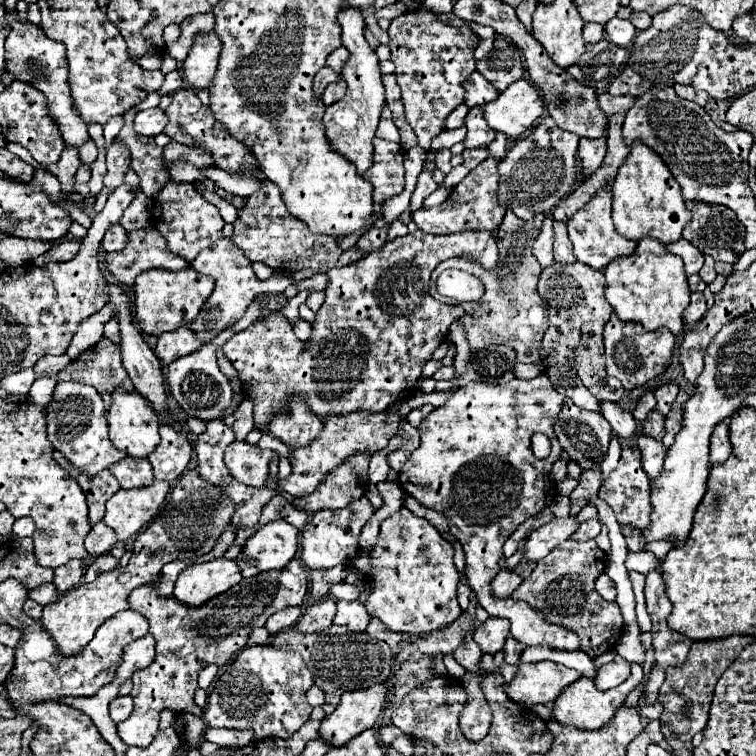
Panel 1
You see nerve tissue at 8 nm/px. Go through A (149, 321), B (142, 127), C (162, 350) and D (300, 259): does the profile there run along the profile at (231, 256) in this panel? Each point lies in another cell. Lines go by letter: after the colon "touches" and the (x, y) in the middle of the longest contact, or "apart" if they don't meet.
A: touches (210, 293)
B: apart
C: touches (194, 335)
D: touches (241, 250)

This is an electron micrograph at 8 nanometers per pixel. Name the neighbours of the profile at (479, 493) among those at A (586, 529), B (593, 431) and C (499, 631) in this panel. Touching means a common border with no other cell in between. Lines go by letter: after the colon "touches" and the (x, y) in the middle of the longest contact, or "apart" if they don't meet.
A: apart
B: touches (554, 428)
C: touches (505, 619)

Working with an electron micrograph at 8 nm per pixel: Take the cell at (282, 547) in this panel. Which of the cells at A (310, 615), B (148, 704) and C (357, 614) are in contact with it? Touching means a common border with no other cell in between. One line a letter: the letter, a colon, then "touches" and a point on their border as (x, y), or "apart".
A: apart
B: touches (271, 569)
C: apart

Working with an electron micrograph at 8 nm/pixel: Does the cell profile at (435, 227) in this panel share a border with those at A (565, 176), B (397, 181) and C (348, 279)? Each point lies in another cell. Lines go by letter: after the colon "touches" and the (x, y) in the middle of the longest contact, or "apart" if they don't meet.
A: touches (497, 188)
B: apart
C: touches (455, 232)

